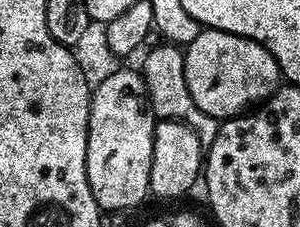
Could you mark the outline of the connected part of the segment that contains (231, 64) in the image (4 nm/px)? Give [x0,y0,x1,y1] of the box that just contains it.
[183,29,283,121]

